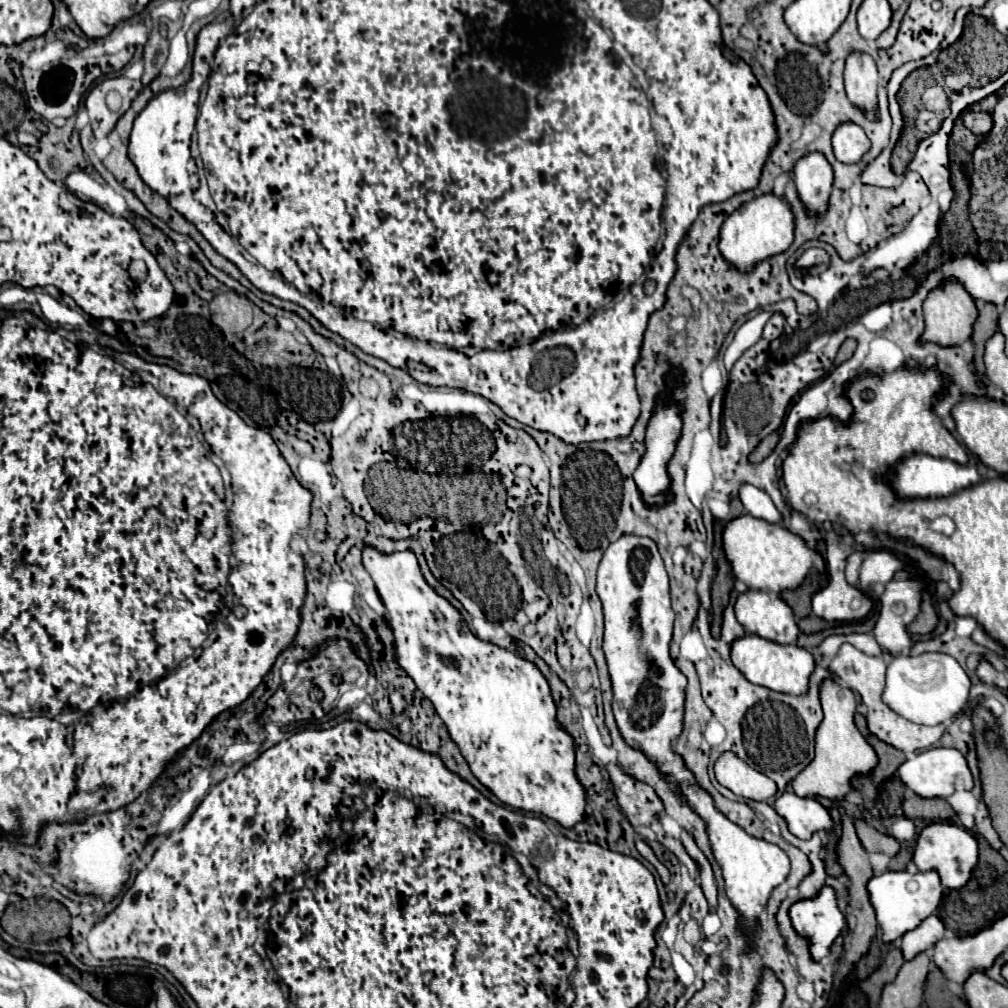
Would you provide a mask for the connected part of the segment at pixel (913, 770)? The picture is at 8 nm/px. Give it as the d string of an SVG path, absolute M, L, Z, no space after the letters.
M946 747L928 749L928 751L914 755L912 759L906 759L898 767L898 775L908 789L912 789L916 795L926 797L926 799L930 799L930 797L944 797L946 799L956 791L958 783L972 789L972 775L970 775L970 769L968 769L964 755L956 749L946 749Z

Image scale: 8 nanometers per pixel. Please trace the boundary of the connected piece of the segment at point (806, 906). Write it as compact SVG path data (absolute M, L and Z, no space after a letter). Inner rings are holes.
M830 887L818 891L816 899L798 901L790 907L794 929L810 939L810 953L816 961L830 955L834 939L844 929L844 913Z

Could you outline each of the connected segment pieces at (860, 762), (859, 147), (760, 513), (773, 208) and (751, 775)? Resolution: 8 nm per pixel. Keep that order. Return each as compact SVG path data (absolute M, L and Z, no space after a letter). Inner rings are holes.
M824 681L820 689L820 701L824 709L824 721L816 733L816 757L804 773L792 781L792 789L798 797L826 797L832 801L842 801L852 791L852 779L858 775L870 775L878 765L874 749L868 745L864 735L854 725L856 699L848 687L840 687L834 681Z
M844 123L840 125L840 129L836 129L832 137L832 145L834 145L836 159L848 165L858 163L864 157L864 153L870 149L870 141L864 129L852 123Z
M742 485L740 487L740 501L744 503L744 509L756 517L756 519L764 519L768 523L782 523L782 513L776 509L776 505L772 503L772 499L768 497L768 493L764 493L762 489L754 487L754 485Z
M774 193L756 197L742 207L738 207L734 213L728 215L724 225L720 227L720 241L718 249L720 255L738 271L748 273L756 267L756 263L774 257L778 253L784 253L794 239L794 217L790 211L790 205L776 197Z
M724 753L716 765L716 779L720 785L730 789L738 797L748 797L752 801L768 801L776 795L776 783L766 775L744 765L734 753Z

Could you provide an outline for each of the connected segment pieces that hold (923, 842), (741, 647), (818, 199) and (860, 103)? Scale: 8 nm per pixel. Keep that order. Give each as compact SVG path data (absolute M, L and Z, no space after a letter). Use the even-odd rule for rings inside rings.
M932 823L928 825L916 843L914 849L914 863L918 867L918 871L936 871L942 879L942 885L948 889L960 889L968 883L972 869L978 863L978 843L972 837L970 831L966 831L964 827L958 827L954 823Z
M746 635L732 645L732 663L736 669L754 685L768 687L772 691L788 695L804 695L808 691L808 681L814 671L814 655L798 645L778 645L774 641L762 639L758 635Z
M808 153L794 165L794 183L808 215L820 217L828 211L832 167L822 153Z
M850 53L844 71L848 99L862 111L868 121L878 121L878 95L876 95L876 65L864 53Z

